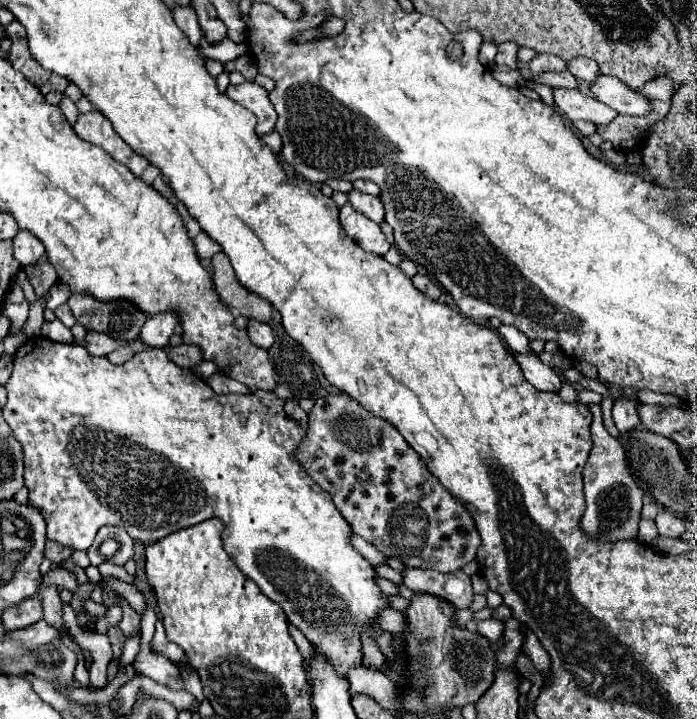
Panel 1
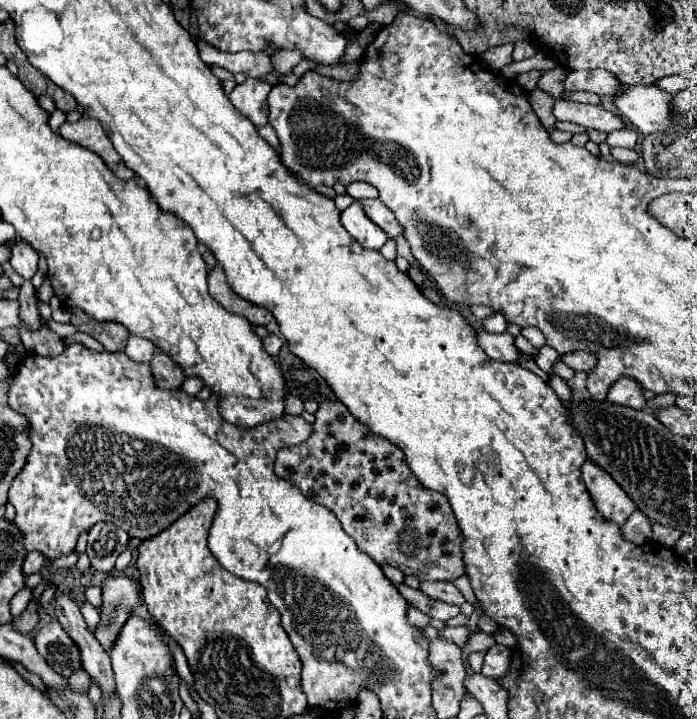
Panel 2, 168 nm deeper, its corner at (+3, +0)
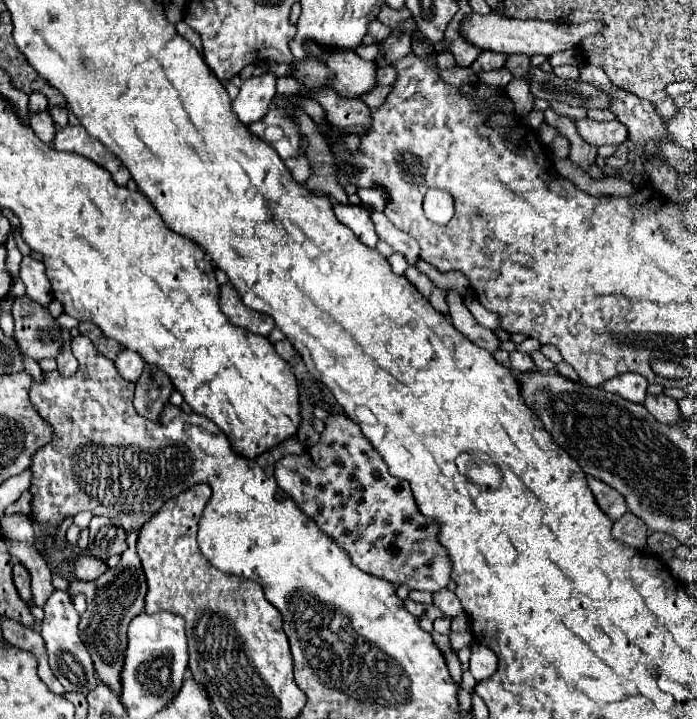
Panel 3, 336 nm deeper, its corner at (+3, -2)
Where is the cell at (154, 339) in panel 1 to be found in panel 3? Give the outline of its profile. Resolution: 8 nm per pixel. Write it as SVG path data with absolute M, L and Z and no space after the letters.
M123 349L119 353L119 357L115 359L115 365L117 365L117 371L129 381L137 381L141 371L145 369L143 357L137 351L131 351L131 349Z

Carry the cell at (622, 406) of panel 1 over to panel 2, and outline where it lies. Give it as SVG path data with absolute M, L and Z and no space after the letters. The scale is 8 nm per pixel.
M621 377L609 387L607 399L617 405L629 405L633 409L645 409L647 401L643 397L643 387L633 377Z

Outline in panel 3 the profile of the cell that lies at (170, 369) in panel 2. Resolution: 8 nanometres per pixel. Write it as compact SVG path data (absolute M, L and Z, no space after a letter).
M145 365L145 371L135 383L135 409L147 419L159 419L163 405L175 391L171 379L155 365Z

